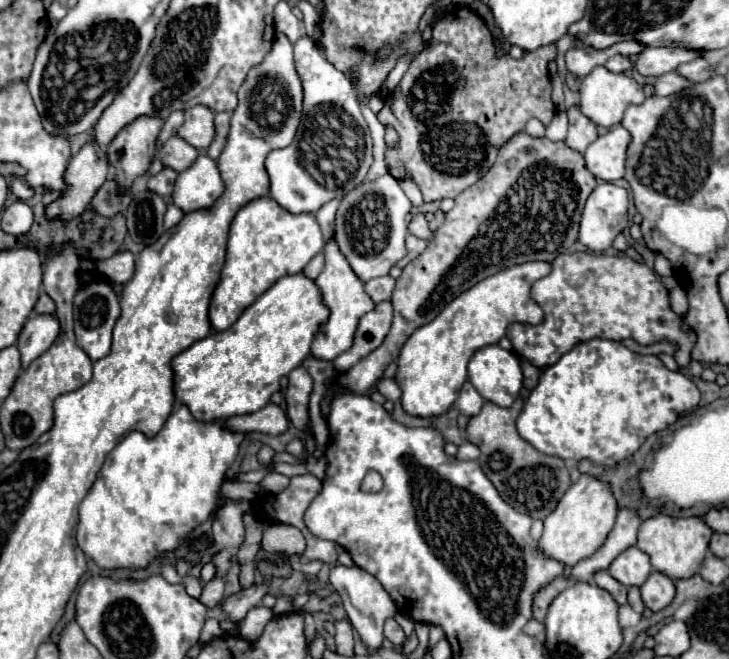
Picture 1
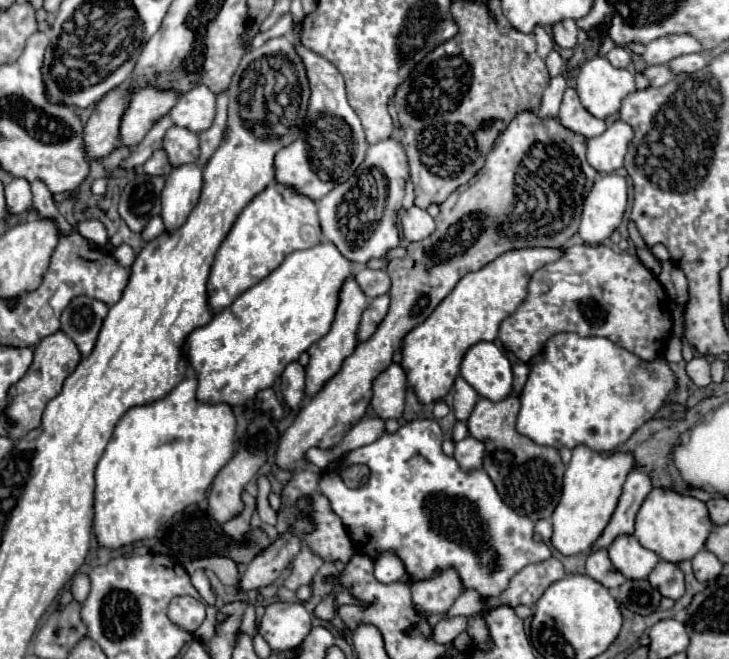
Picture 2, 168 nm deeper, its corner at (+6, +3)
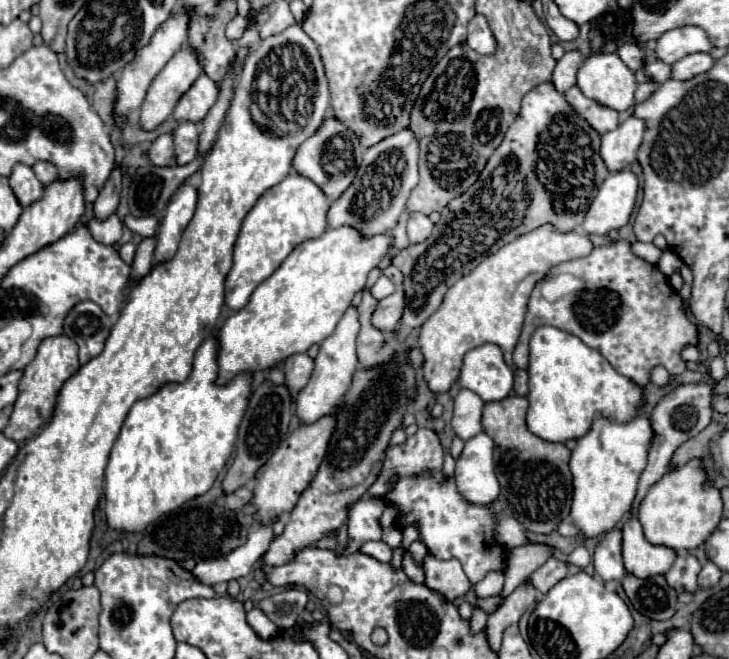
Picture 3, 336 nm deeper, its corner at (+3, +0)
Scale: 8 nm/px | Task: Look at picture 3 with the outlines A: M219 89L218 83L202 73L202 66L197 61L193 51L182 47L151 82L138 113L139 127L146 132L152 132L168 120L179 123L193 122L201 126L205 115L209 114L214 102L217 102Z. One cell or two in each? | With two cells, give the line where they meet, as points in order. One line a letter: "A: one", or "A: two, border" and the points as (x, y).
A: two, border (201, 72), (176, 102), (171, 112), (171, 119)

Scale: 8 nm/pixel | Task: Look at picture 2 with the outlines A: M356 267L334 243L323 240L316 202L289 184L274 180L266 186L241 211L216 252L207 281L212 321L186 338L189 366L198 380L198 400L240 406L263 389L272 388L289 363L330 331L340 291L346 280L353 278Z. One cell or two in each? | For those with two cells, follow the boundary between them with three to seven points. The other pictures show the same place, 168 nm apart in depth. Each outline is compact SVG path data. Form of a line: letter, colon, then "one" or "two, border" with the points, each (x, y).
A: two, border (323, 241), (308, 248), (293, 250), (268, 274), (244, 290), (222, 310), (213, 314)

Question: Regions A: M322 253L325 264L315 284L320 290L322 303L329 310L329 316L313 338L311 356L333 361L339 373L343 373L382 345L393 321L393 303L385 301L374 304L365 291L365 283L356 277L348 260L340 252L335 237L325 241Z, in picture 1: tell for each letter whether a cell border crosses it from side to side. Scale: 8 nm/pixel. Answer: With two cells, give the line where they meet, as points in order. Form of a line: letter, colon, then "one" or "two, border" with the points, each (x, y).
A: two, border (376, 304), (358, 321), (353, 333), (351, 346), (342, 351), (333, 361)

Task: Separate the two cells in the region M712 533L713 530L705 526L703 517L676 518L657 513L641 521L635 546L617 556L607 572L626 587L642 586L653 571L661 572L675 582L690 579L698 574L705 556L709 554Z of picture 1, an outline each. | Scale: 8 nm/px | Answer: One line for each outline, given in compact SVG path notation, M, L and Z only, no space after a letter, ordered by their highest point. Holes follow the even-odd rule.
M657 513L641 521L635 546L649 557L653 571L677 582L698 574L705 556L709 554L712 533L713 530L705 526L703 517L676 518Z
M637 546L627 548L611 562L608 574L626 587L642 586L653 572L649 557Z

